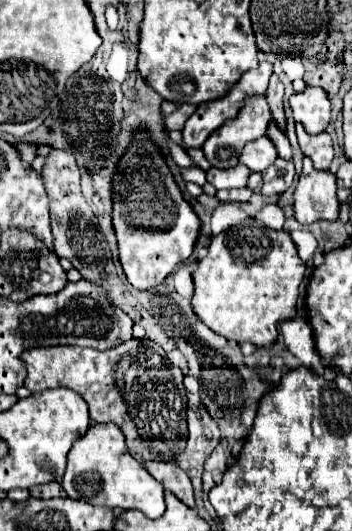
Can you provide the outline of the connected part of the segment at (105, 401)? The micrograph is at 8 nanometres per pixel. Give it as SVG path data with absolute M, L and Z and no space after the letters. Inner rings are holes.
M143 338L129 340L117 348L99 351L79 346L51 346L51 348L31 348L23 352L23 360L27 364L25 386L31 392L41 392L47 388L65 386L75 390L87 404L89 416L93 422L113 422L117 424L125 438L131 456L139 462L147 460L175 460L179 452L183 452L187 442L187 394L183 386L183 372L167 358L165 350Z

